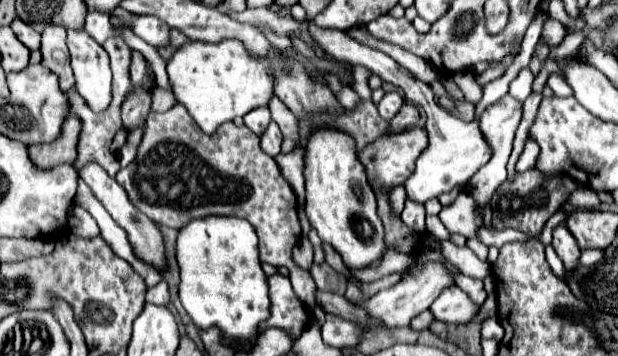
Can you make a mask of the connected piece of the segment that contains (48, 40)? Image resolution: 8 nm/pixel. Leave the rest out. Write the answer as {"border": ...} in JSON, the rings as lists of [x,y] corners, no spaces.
{"border":[[[47,26],[41,34],[41,56],[43,64],[59,76],[61,90],[69,90],[75,84],[73,70],[69,64],[67,44],[65,44],[65,28],[63,26]]]}

